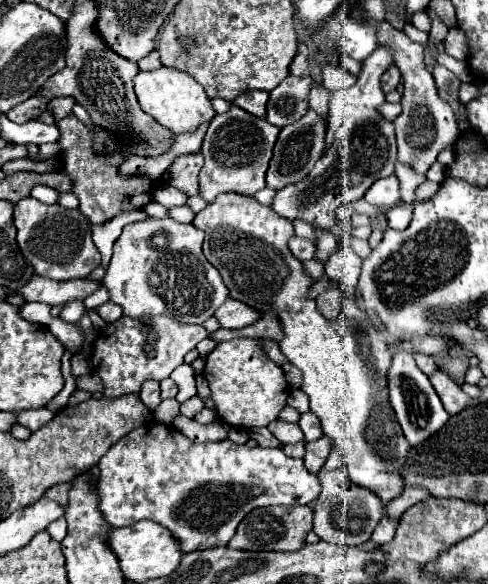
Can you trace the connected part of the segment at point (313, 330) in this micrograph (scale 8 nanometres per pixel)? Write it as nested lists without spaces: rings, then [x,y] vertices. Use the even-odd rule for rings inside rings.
[[[222,194],[218,200],[214,200],[214,204],[196,214],[192,224],[208,234],[204,238],[204,256],[220,272],[226,288],[230,290],[230,298],[248,304],[260,314],[274,314],[280,320],[284,338],[278,346],[282,354],[304,372],[302,390],[310,396],[310,410],[320,418],[324,434],[344,458],[344,466],[348,468],[354,484],[362,484],[376,492],[382,500],[382,508],[386,508],[386,504],[404,488],[402,466],[406,462],[410,444],[406,444],[402,428],[394,416],[394,410],[390,408],[386,372],[392,364],[392,356],[384,338],[380,338],[380,332],[368,318],[356,320],[340,314],[338,320],[328,320],[322,316],[322,312],[316,308],[316,302],[308,298],[308,290],[314,280],[304,272],[304,264],[296,260],[288,248],[288,242],[294,236],[294,226],[290,220],[278,216],[270,206],[262,206],[250,196]]]

